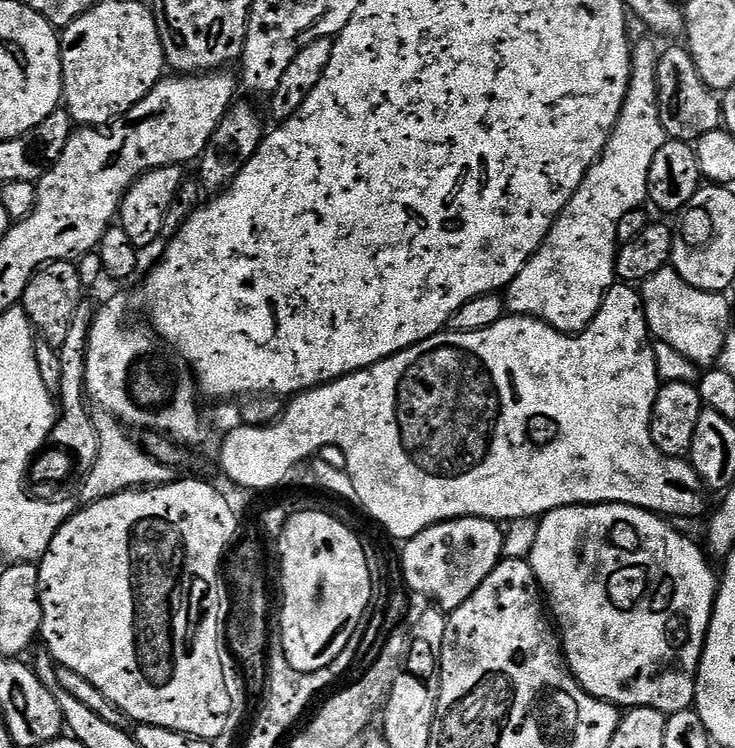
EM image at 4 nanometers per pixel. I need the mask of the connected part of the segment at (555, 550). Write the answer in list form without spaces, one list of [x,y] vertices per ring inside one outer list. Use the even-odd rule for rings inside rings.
[[[575,504],[548,512],[539,517],[538,524],[540,529],[537,530],[536,541],[532,544],[530,563],[540,584],[541,593],[546,597],[551,619],[558,629],[564,663],[568,665],[572,677],[579,682],[581,688],[585,688],[594,698],[615,704],[621,710],[653,708],[671,714],[692,708],[696,703],[696,671],[700,665],[700,655],[704,653],[704,639],[708,636],[712,608],[716,604],[718,591],[718,576],[717,573],[712,573],[712,568],[708,565],[709,557],[705,549],[701,545],[700,549],[694,541],[687,540],[678,529],[671,528],[668,525],[671,523],[665,517],[629,504]]]

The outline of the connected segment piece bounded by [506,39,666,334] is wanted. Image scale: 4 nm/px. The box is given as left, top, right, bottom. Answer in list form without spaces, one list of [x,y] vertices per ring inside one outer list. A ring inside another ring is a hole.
[[[636,40],[632,49],[632,73],[630,74],[630,86],[628,93],[624,99],[622,110],[618,114],[618,122],[614,126],[614,130],[610,134],[610,138],[606,142],[604,151],[600,153],[600,157],[596,160],[596,165],[588,169],[587,174],[582,178],[582,186],[578,186],[578,190],[574,194],[574,198],[570,198],[570,202],[562,210],[562,214],[554,222],[554,226],[548,231],[548,237],[544,239],[544,245],[540,247],[534,255],[526,262],[526,266],[522,266],[522,270],[508,284],[506,289],[506,308],[509,313],[518,316],[533,316],[536,320],[544,320],[551,328],[558,332],[566,332],[569,334],[579,334],[584,329],[592,325],[592,319],[599,314],[600,307],[603,306],[604,300],[608,296],[614,281],[616,280],[616,253],[618,251],[618,241],[616,231],[618,230],[618,222],[622,222],[625,214],[630,214],[630,210],[635,208],[644,208],[648,200],[648,179],[650,178],[650,166],[654,162],[654,157],[658,155],[658,150],[662,150],[665,142],[664,127],[662,126],[662,118],[658,110],[658,62],[660,61],[660,52],[651,44],[653,41]]]

